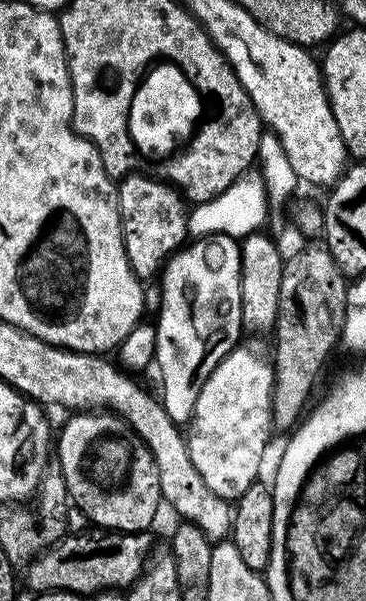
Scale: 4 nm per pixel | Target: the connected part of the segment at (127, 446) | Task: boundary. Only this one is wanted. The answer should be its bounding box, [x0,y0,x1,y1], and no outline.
[56,411,164,534]

